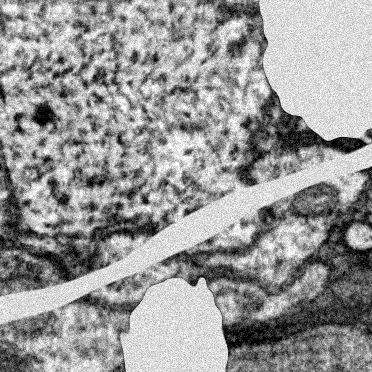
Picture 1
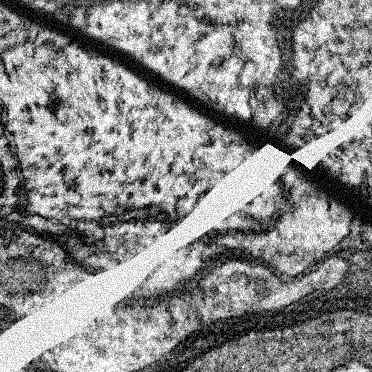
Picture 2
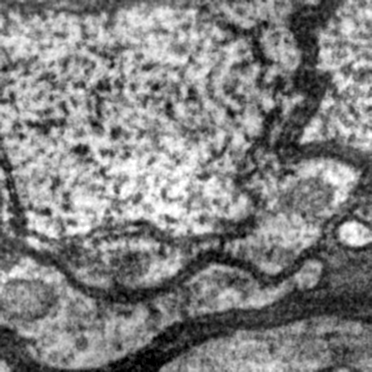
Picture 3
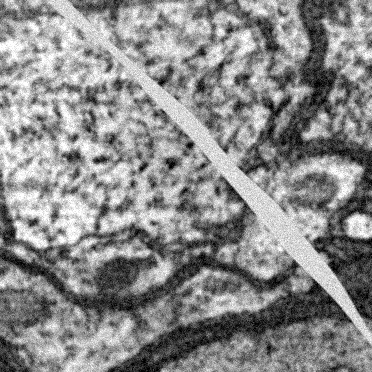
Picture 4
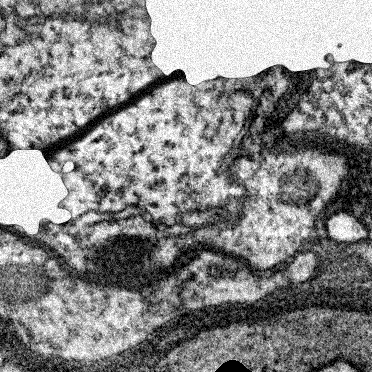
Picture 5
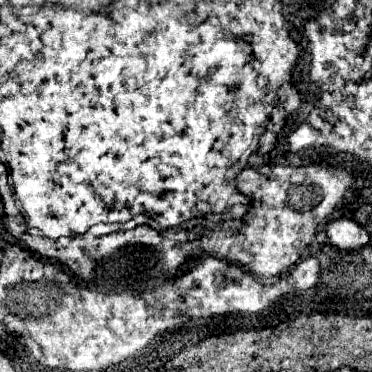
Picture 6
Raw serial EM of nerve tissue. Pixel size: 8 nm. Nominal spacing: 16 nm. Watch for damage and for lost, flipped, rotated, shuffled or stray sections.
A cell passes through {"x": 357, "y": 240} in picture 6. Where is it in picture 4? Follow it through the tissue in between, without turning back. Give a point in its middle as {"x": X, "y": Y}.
{"x": 359, "y": 225}

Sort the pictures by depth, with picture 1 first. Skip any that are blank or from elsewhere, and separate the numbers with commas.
1, 2, 3, 4, 5, 6

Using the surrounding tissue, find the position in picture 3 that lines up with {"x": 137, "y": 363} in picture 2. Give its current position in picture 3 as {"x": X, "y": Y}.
{"x": 118, "y": 353}

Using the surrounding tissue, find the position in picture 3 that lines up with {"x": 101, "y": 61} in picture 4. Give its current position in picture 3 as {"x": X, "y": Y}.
{"x": 104, "y": 58}

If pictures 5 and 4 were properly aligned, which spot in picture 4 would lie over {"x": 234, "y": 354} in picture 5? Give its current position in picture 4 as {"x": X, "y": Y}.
{"x": 237, "y": 365}

